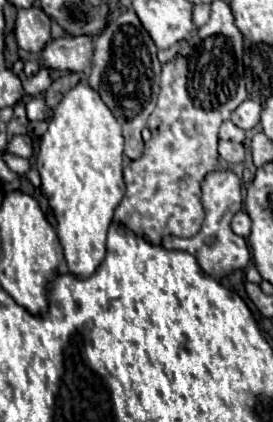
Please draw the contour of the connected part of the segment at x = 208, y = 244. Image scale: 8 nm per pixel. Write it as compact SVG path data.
M214 170L208 172L202 182L202 208L204 208L204 224L200 232L192 238L176 238L176 236L164 236L162 246L168 250L182 250L192 254L200 268L210 274L212 278L222 278L224 274L244 268L251 259L251 253L245 238L234 234L230 230L230 220L236 212L242 208L242 190L240 180L232 170Z

